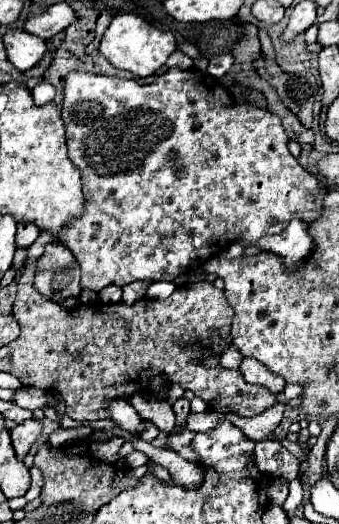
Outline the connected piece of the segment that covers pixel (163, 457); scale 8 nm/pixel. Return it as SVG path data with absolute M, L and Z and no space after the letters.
M141 438L133 439L130 443L136 450L147 454L149 460L153 460L153 462L161 464L165 470L169 470L175 484L179 484L183 488L197 488L201 484L203 470L199 468L199 464L181 458L177 452L155 448L155 446Z

